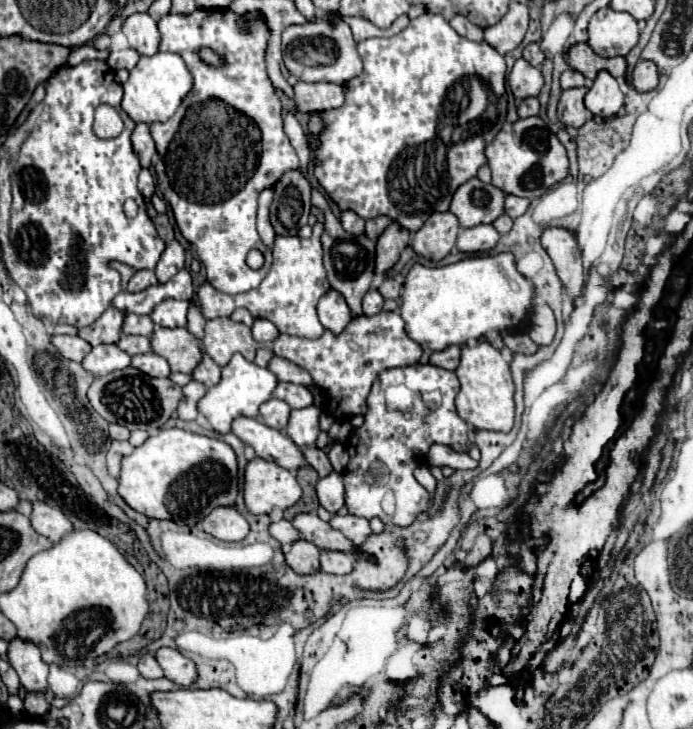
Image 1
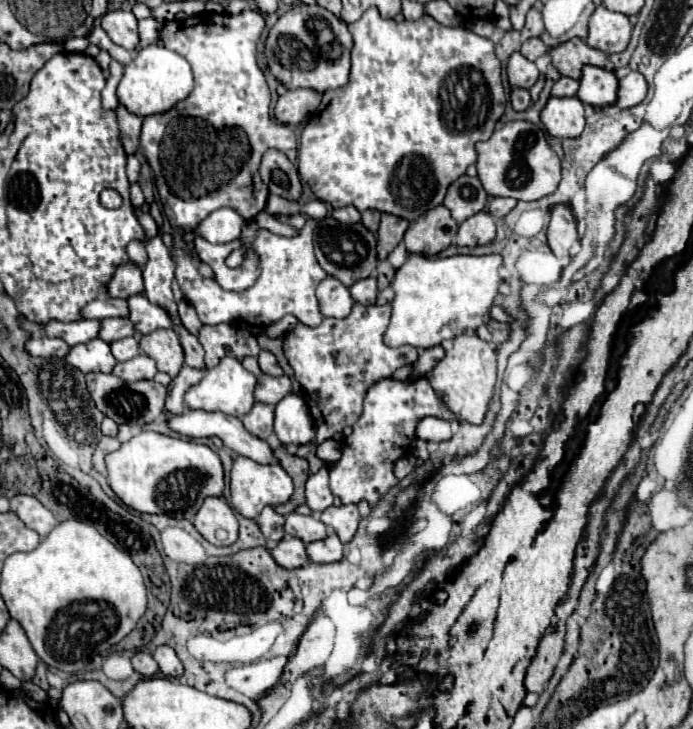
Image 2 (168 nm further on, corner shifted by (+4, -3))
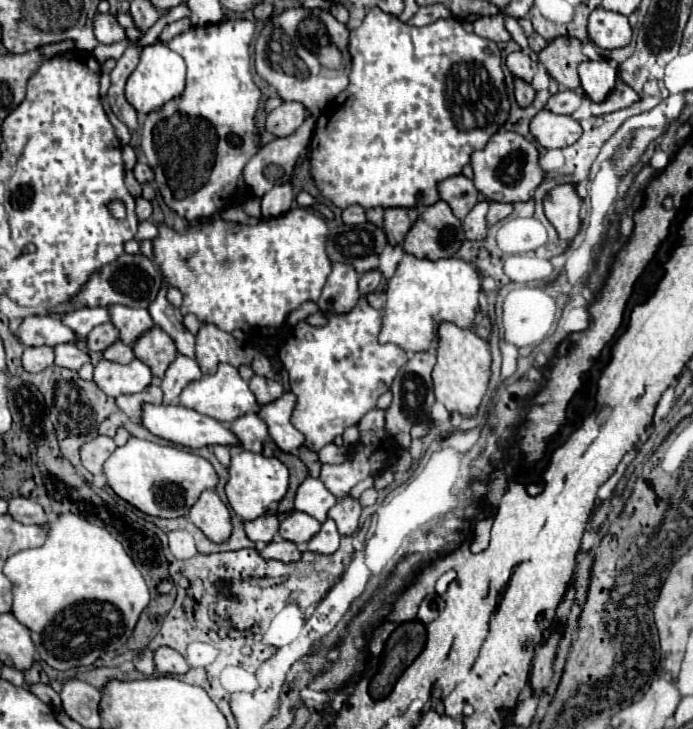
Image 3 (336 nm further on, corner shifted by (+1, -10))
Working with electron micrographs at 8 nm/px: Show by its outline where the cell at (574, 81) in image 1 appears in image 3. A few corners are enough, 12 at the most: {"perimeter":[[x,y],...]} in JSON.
{"perimeter":[[562,88],[546,110],[570,116],[580,106],[578,94]]}

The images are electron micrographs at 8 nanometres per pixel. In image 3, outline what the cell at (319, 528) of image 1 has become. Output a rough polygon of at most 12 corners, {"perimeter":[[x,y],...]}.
{"perimeter":[[294,510],[278,534],[294,544],[308,542],[318,530],[316,518]]}

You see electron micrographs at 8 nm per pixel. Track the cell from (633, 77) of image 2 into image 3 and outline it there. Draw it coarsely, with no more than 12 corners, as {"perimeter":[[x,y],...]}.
{"perimeter":[[618,78],[604,102],[592,102],[594,116],[630,106],[638,94]]}

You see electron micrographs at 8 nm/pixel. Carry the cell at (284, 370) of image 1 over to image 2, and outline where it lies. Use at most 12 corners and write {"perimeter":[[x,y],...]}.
{"perimeter":[[269,351],[259,353],[259,367],[265,375],[281,377],[283,369]]}

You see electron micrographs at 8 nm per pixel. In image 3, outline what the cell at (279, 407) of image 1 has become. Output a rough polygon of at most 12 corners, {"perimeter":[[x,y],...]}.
{"perimeter":[[258,414],[230,424],[240,448],[262,452],[268,426]]}

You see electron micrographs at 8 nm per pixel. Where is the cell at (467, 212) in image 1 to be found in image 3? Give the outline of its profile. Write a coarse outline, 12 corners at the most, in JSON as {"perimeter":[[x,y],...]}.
{"perimeter":[[466,176],[438,182],[438,194],[462,220],[478,202]]}

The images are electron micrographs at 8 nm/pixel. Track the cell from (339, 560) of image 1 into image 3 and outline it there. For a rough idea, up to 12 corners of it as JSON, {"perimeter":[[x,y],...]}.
{"perimeter":[[328,518],[306,548],[332,554],[340,544],[338,528]]}

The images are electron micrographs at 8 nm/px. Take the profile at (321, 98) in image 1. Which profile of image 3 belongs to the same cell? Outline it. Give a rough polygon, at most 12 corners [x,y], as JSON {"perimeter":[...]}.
{"perimeter":[[282,102],[266,118],[266,132],[294,134],[306,118],[298,102]]}

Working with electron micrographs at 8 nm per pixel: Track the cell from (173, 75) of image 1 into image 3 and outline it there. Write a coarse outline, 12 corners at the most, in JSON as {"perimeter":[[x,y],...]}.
{"perimeter":[[166,44],[142,48],[126,82],[138,114],[186,86],[184,60]]}

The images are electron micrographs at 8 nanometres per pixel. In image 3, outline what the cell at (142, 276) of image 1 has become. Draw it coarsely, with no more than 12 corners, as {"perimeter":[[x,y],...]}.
{"perimeter":[[142,254],[88,278],[70,308],[148,308],[164,280]]}

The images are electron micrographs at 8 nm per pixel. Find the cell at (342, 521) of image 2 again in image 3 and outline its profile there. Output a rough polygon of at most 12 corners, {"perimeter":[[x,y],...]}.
{"perimeter":[[342,498],[330,508],[342,536],[358,530],[360,502]]}

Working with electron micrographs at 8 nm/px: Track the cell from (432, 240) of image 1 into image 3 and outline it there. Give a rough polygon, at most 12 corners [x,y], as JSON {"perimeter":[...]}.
{"perimeter":[[444,200],[428,206],[408,230],[404,252],[452,258],[462,222]]}

